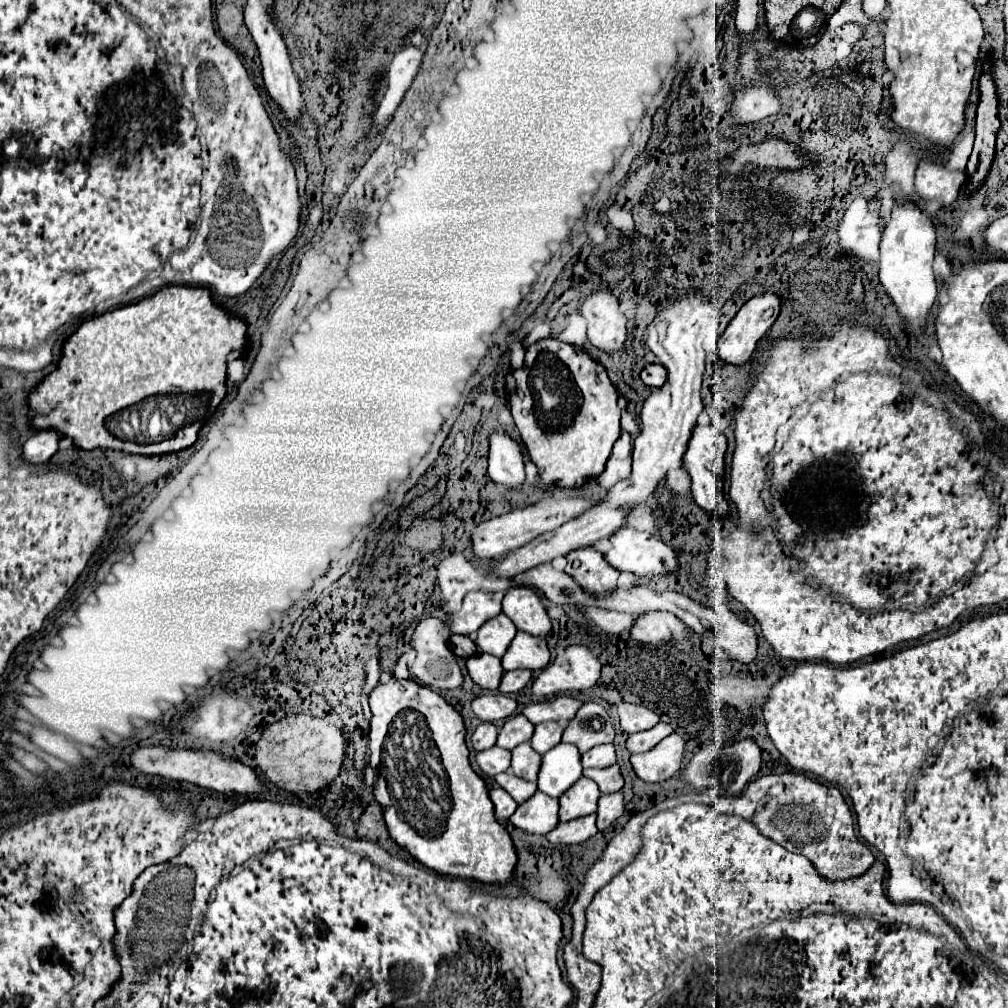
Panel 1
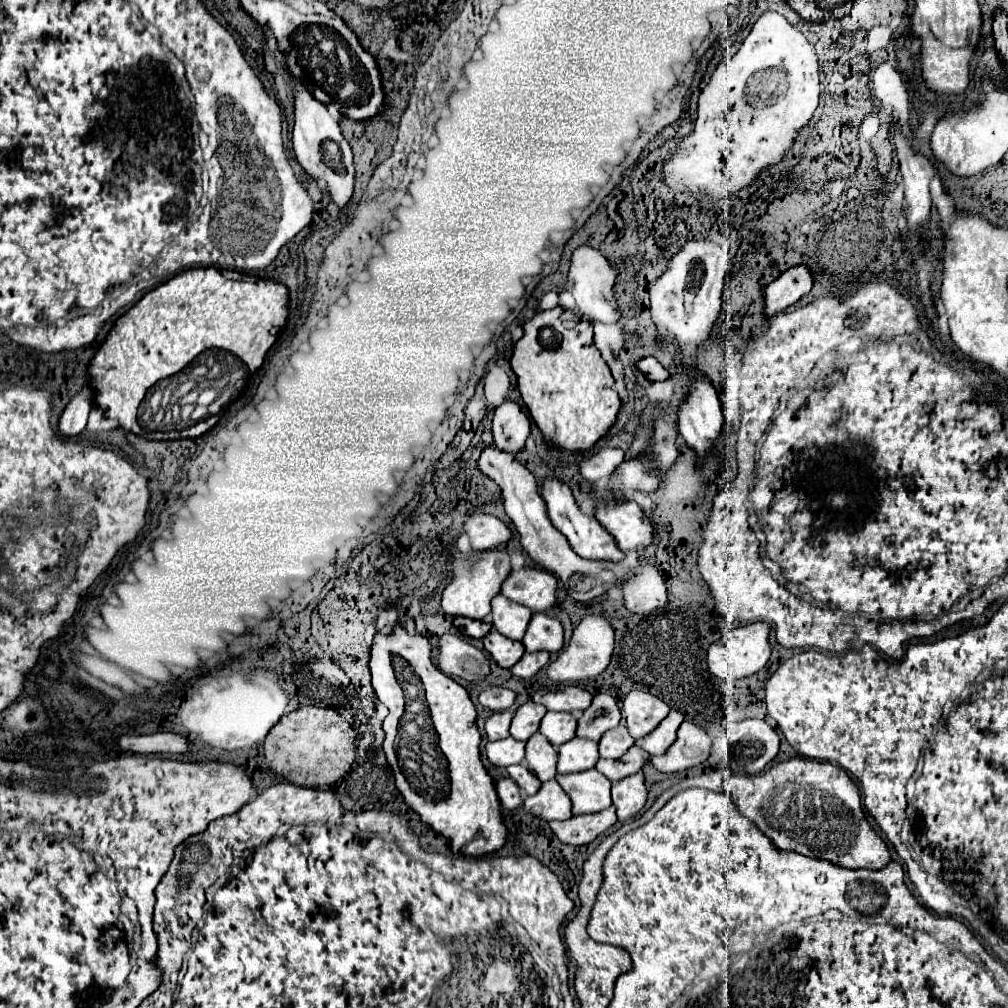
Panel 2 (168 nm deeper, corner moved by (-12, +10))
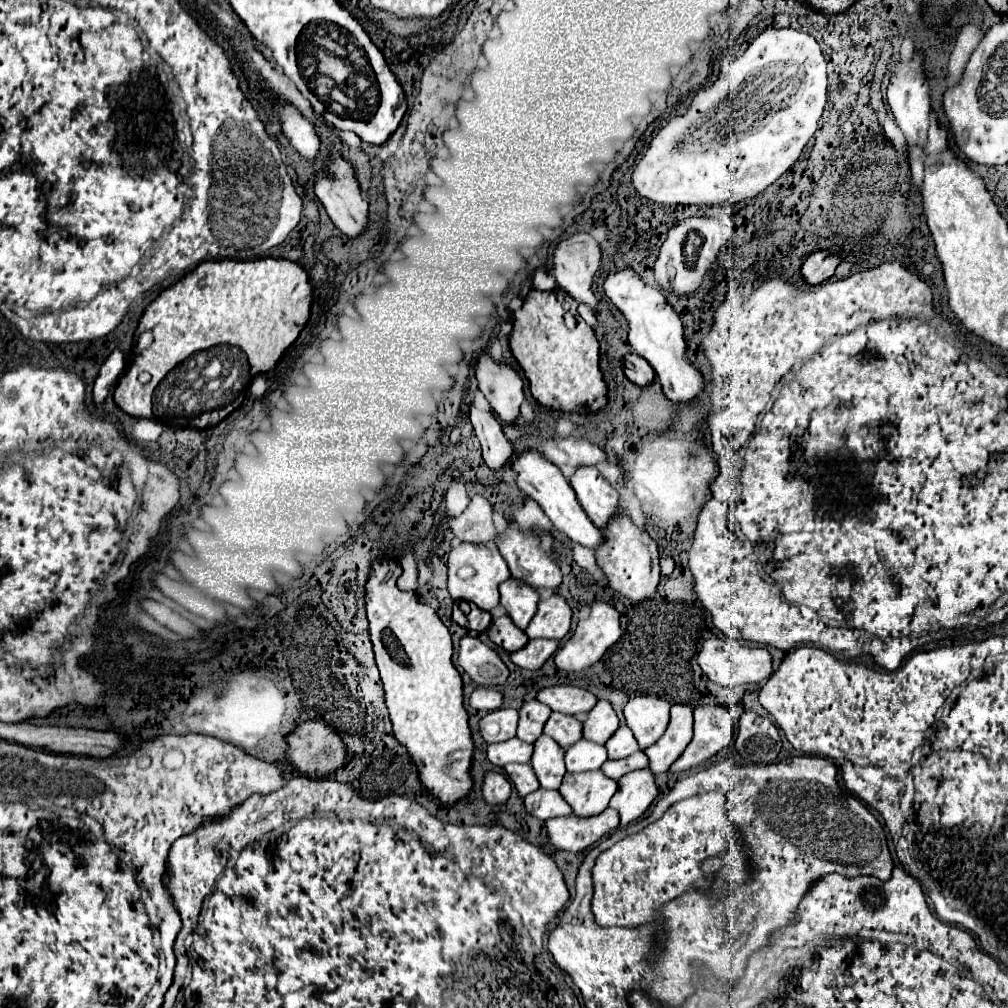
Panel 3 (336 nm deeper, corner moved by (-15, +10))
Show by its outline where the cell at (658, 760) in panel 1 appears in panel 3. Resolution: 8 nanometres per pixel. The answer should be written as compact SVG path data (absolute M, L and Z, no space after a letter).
M700 706L694 710L694 736L670 772L682 772L712 758L730 744L734 722L724 706Z

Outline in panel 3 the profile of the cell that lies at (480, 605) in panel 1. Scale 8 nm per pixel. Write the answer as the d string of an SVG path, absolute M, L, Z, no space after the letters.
M494 542L486 544L458 544L448 556L448 592L454 600L474 602L480 610L490 612L498 606L498 584L510 578L506 560L498 552Z

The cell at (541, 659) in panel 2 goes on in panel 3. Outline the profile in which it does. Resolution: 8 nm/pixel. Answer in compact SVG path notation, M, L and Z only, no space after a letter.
M530 640L522 650L512 654L512 662L524 670L538 670L558 650L556 640Z

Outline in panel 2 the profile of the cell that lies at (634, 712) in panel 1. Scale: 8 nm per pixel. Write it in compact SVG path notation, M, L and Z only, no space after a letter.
M633 690L623 700L623 716L627 722L627 730L631 738L645 738L651 730L659 726L659 722L669 714L669 706L641 690Z

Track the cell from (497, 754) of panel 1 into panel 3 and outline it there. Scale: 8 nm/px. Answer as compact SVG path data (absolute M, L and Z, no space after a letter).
M510 738L508 742L498 742L488 746L488 760L494 766L506 766L512 762L530 762L532 744L526 744L518 738Z

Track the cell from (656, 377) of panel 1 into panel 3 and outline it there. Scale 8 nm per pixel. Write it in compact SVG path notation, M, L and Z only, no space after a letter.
M634 352L624 356L624 374L628 376L628 380L632 380L638 386L650 386L656 378L656 372L652 370L652 366Z

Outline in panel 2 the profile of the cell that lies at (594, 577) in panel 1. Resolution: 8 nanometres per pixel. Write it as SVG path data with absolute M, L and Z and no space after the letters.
M545 478L541 480L541 496L545 500L547 506L547 514L551 518L551 524L569 540L571 548L583 556L583 558L591 558L591 560L611 560L611 562L619 562L625 558L625 554L621 550L617 550L617 542L613 542L613 538L609 536L609 532L591 516L583 514L571 494L571 488L557 480L557 478Z

